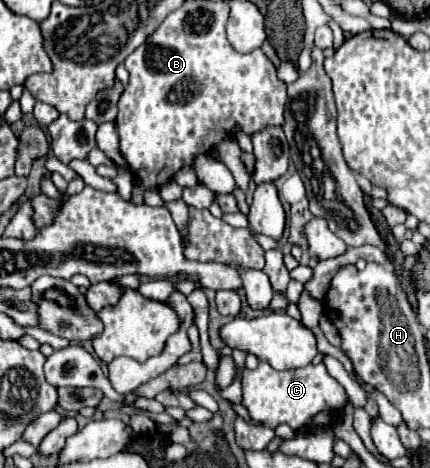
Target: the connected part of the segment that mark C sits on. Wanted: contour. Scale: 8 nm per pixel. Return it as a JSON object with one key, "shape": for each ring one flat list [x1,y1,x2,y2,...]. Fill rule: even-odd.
{"shape":[[265,360,259,362,255,370,245,368,243,370,243,404,247,406,253,420,261,420,265,426,275,428,277,424,285,422,291,428,301,428,309,422,309,418,321,410,339,410,347,394,343,386,327,374,325,364,307,364,303,368,291,368,291,370,273,370,271,364,265,364]]}

